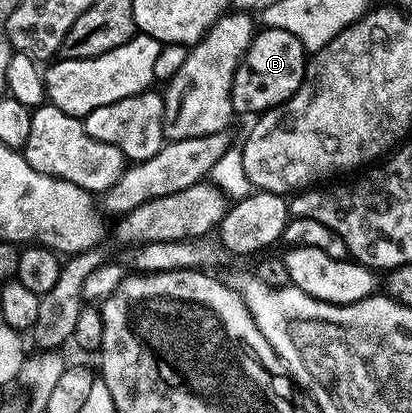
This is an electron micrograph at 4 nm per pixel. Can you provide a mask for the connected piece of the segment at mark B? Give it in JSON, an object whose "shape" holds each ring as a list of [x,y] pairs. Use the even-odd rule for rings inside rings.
{"shape":[[[261,28],[256,31],[247,48],[247,52],[241,57],[239,68],[233,73],[233,87],[231,88],[231,100],[233,109],[238,115],[260,115],[273,106],[283,104],[292,94],[301,87],[305,79],[307,69],[307,51],[299,40],[299,36],[291,36],[291,32],[279,28]]]}

